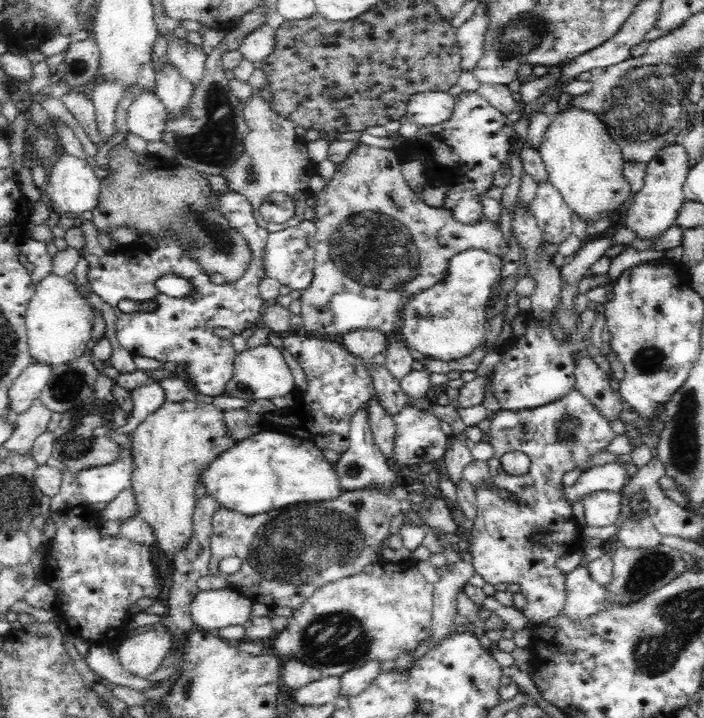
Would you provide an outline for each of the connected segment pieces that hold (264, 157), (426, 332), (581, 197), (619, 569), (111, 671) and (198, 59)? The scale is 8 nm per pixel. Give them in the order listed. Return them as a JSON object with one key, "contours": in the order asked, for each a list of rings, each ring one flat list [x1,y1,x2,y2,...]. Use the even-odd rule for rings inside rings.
{"contours":[[[252,95,248,102,242,102,239,105,242,105,244,119,246,119,250,130,244,136,244,152,238,154,238,158,222,172,221,176,226,179,228,187,232,191,246,196,253,207,253,214,258,225,269,234,296,226,305,220,304,212,308,208,306,201,314,196,308,183,313,176,319,175,317,165,310,158,307,143,296,134,294,121,280,117,272,109,270,101,265,100,260,95],[274,192,286,194,295,200,294,217,285,224,269,224,259,212,263,200,268,194]],[[479,249,456,254,450,260,442,282,413,295,405,303,403,335,407,344,424,356,439,361,468,356,487,335,486,303,502,267,500,257]],[[569,105,551,117,550,126,546,128,544,140,538,151,547,168,549,181,556,191,564,198,564,203,572,213,576,213,585,223,594,223,597,219,610,217,616,210,621,209,630,198,631,185,624,177,623,154,618,143,613,140,606,125,593,112,580,110]],[[660,542,651,549,628,549,616,547,609,552,613,560,612,580,606,584,606,605,616,603,629,605,638,602,648,593,661,588,686,571,686,563,677,548,668,547]],[[109,643,91,644,89,653,84,660,94,674,107,680,109,684,130,688,142,693,160,686,160,684,155,684,147,678,138,677,127,672,112,653]],[[169,37,167,62,176,67,176,70,193,85,204,78,206,56,201,46,189,43,186,37]]]}

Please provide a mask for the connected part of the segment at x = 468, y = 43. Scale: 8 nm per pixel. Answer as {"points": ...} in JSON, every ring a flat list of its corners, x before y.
{"points":[[479,2,475,13,456,30,462,70,473,70,483,57,484,34,488,30,488,5]]}

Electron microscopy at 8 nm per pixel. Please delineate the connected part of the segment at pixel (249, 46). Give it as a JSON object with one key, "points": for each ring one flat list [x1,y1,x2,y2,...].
{"points":[[262,23,262,26,258,26,242,39,239,51,251,63,262,62,274,50,275,36,276,31,267,23]]}

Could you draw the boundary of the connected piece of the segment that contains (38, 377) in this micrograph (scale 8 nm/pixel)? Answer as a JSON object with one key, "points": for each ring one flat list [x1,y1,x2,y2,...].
{"points":[[45,362,31,363,10,385,8,391,9,409,17,416,26,412,30,405,39,398,41,390,48,384,52,376,52,366]]}

